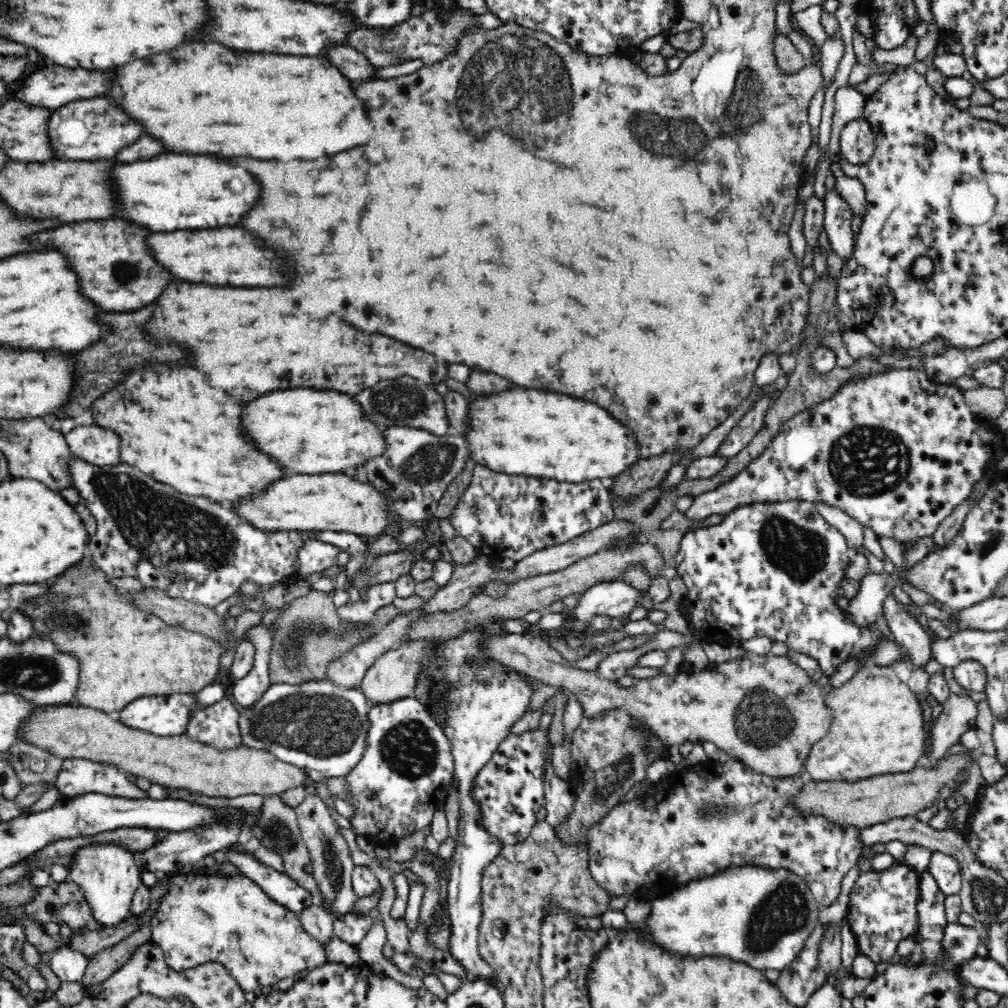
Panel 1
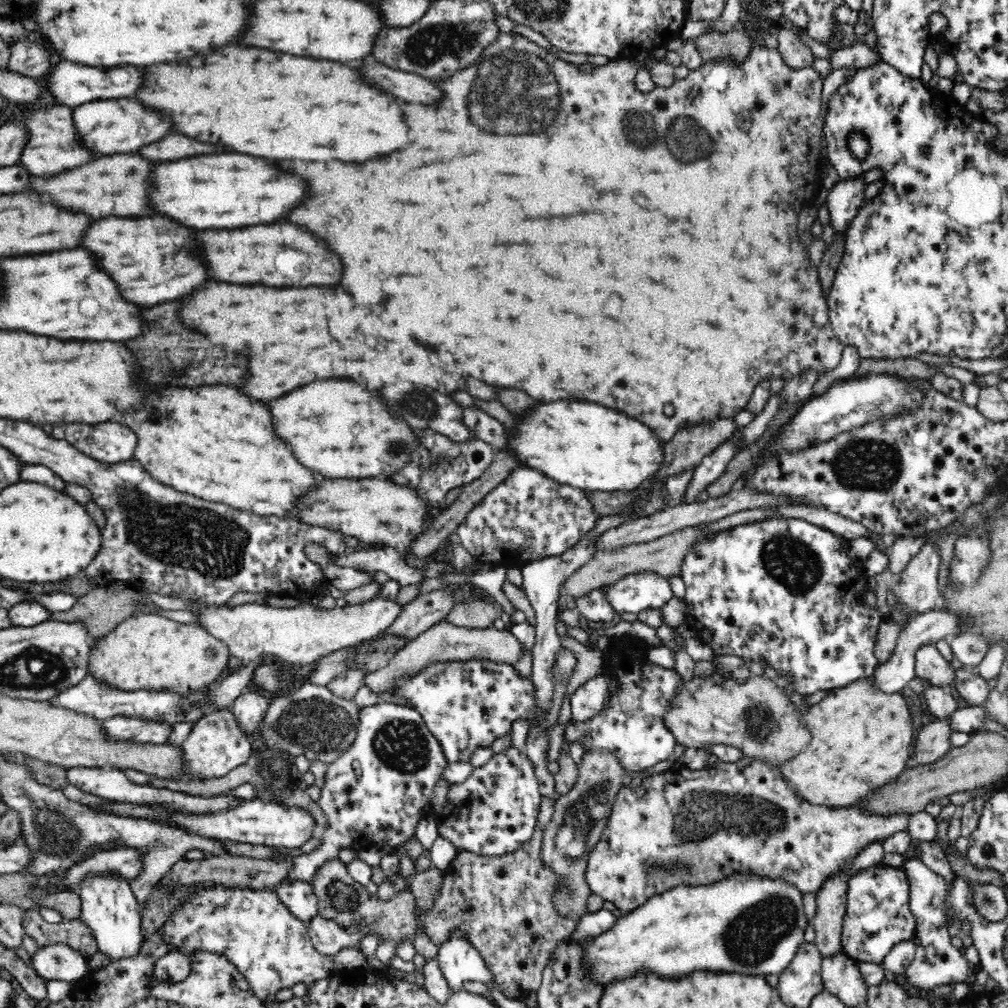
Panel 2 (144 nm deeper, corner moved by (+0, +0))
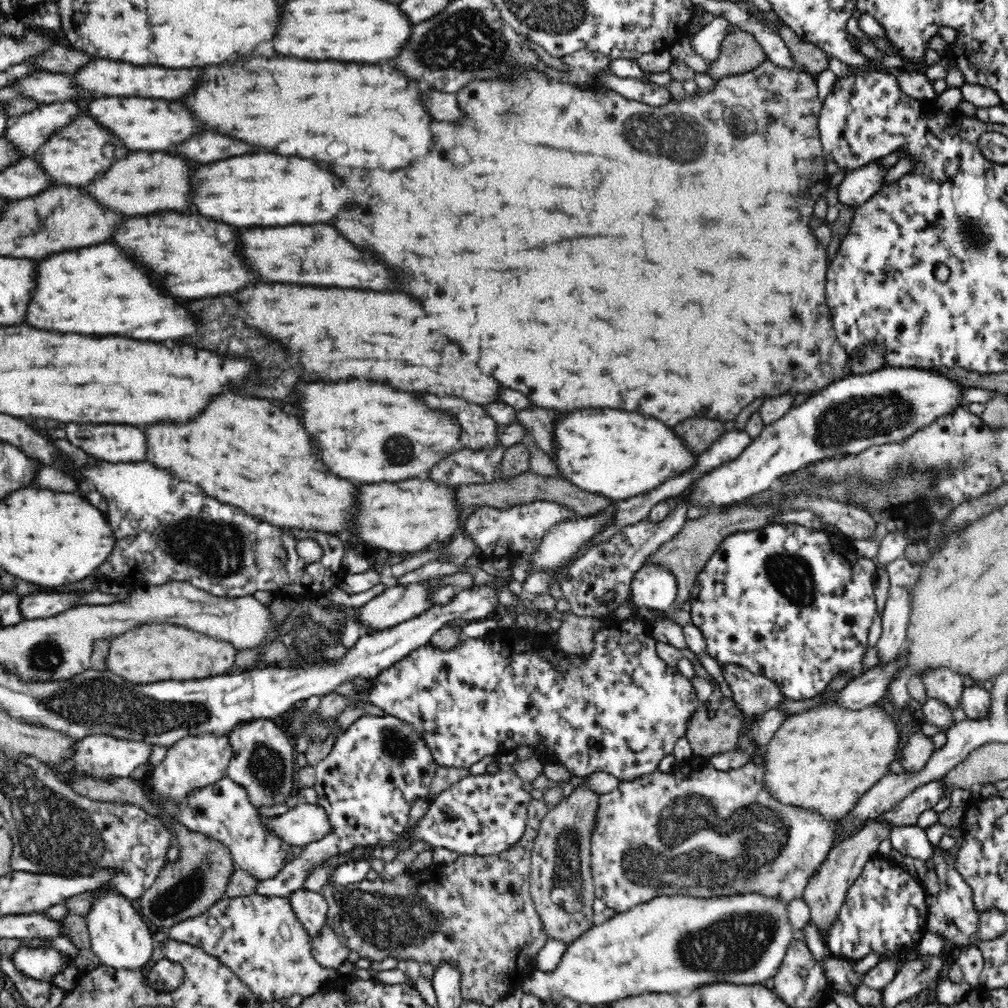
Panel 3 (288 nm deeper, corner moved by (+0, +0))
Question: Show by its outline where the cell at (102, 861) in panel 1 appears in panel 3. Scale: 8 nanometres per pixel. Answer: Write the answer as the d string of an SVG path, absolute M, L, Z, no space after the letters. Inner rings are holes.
M100 888L92 892L94 900L86 914L92 950L108 968L140 968L154 954L154 928L146 922L136 902L130 902L116 888Z

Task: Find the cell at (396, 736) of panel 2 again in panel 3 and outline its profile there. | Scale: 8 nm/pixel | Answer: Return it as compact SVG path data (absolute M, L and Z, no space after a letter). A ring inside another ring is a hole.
M382 714L382 716L362 716L358 718L334 744L332 752L316 766L316 792L318 792L318 806L326 812L330 822L330 832L318 840L308 844L292 862L288 862L274 878L266 878L256 886L256 894L262 896L280 896L288 898L290 892L302 888L304 880L316 870L322 868L328 860L336 856L344 856L354 848L392 848L400 842L404 832L408 830L408 814L416 800L428 800L430 784L434 772L440 764L434 760L432 750L426 738L406 720Z

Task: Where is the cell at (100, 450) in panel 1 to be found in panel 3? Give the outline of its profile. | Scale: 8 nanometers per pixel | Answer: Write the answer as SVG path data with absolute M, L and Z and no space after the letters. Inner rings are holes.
M64 424L68 440L102 462L146 462L146 436L126 424Z

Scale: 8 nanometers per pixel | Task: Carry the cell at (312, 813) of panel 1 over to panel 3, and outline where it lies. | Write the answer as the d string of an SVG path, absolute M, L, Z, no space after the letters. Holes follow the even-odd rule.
M532 800L532 804L528 806L528 826L526 826L526 834L520 838L518 844L514 844L510 850L498 854L498 856L458 856L456 862L452 864L432 864L430 870L424 870L424 872L418 872L418 874L402 874L402 876L396 876L394 882L384 882L382 878L370 882L370 880L362 880L362 882L356 882L356 884L338 884L334 880L328 880L320 894L324 896L324 900L328 902L328 912L326 912L326 924L330 928L334 928L334 932L338 936L344 938L346 946L352 950L352 952L358 952L360 958L368 958L372 962L384 962L386 958L396 958L398 962L402 960L414 960L418 964L430 960L434 966L440 966L438 962L458 962L460 964L460 970L462 970L462 994L464 994L464 1002L478 1002L478 1004L484 1004L484 1006L496 1006L498 1000L506 1000L506 996L512 996L512 992L520 986L524 986L524 982L538 970L536 968L536 958L538 958L538 952L546 946L546 942L550 940L550 934L548 930L544 928L544 922L542 922L542 916L538 914L538 908L532 900L532 894L530 894L530 872L532 872L532 850L534 850L534 842L538 838L538 832L540 832L540 826L542 826L542 820L548 816L548 802L544 800Z

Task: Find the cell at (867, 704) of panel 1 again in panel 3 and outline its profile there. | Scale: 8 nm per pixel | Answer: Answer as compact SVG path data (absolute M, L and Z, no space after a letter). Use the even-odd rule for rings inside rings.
M822 702L816 708L790 716L766 746L766 786L776 794L780 804L816 810L826 816L826 820L846 818L858 806L862 796L888 776L888 766L898 756L898 744L898 720L894 720L882 704L848 708L840 702Z

